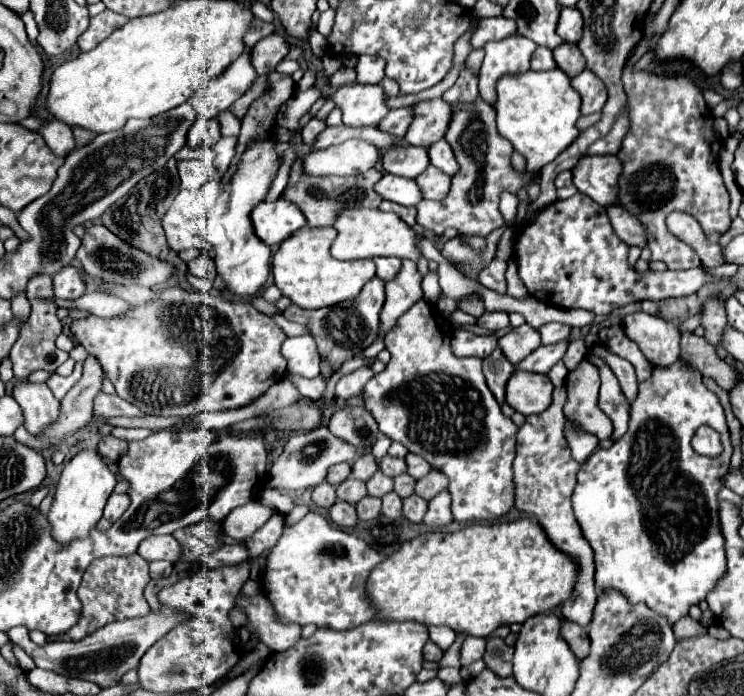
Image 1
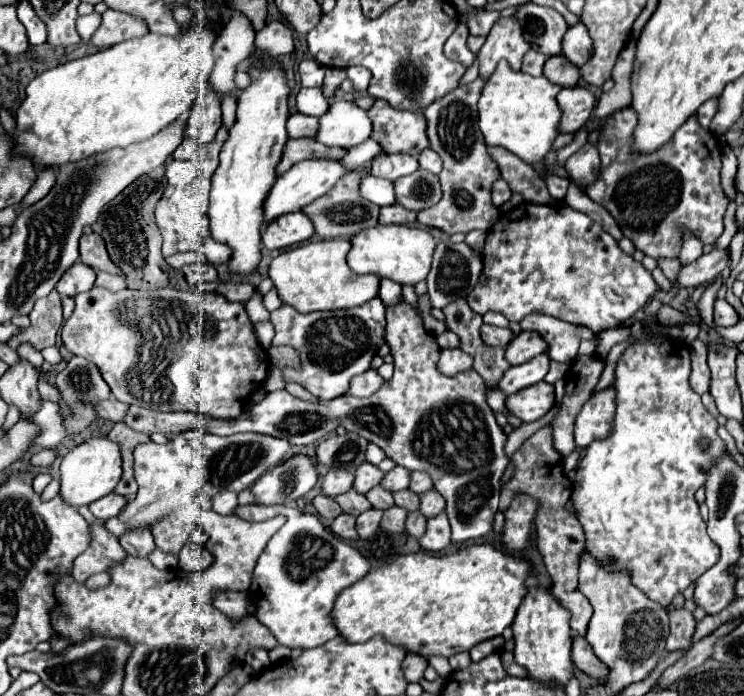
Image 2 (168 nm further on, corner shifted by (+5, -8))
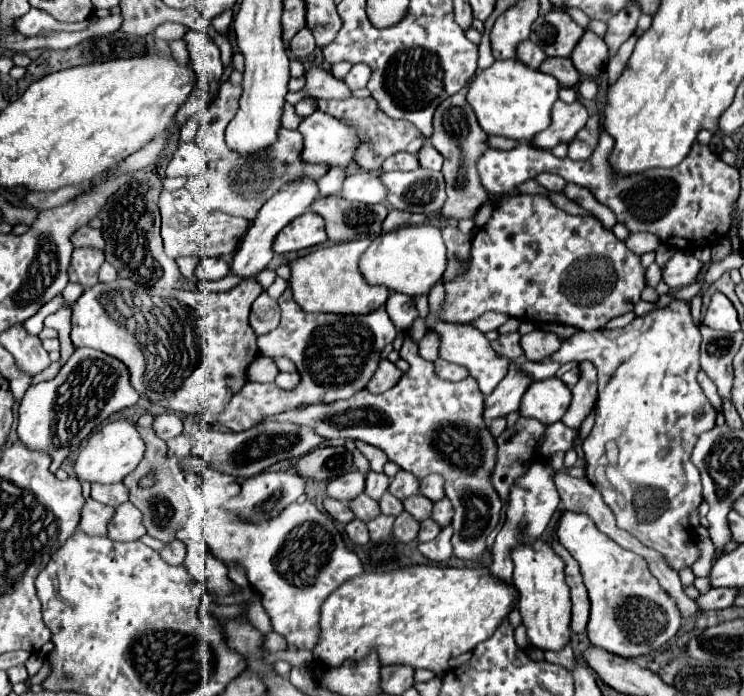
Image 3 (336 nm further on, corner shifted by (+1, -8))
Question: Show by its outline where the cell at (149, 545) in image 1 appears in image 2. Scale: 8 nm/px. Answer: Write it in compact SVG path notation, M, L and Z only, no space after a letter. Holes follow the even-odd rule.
M139 527L135 531L127 531L127 535L119 537L119 543L129 555L135 555L135 557L147 557L147 553L155 549L153 535L145 527Z

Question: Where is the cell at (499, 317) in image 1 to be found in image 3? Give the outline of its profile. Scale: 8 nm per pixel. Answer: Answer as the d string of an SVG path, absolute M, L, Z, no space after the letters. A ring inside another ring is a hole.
M517 331L515 333L505 333L505 335L499 335L495 341L491 341L491 347L499 355L503 355L511 361L517 361L519 357L523 357L523 349L519 345L519 339L521 339L521 335Z

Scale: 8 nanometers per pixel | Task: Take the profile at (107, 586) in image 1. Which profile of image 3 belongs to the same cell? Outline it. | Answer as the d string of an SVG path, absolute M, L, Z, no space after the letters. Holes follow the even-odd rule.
M87 499L85 507L81 511L79 529L87 535L93 535L93 537L105 537L111 515L113 515L111 507L101 507L101 503L95 503L93 499Z

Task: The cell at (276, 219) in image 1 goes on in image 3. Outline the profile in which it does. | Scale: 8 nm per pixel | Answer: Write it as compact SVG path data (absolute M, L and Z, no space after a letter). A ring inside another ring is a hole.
M303 213L301 217L293 219L289 225L285 225L279 235L275 237L273 251L275 253L289 253L307 249L313 245L319 245L327 241L323 219L317 213Z

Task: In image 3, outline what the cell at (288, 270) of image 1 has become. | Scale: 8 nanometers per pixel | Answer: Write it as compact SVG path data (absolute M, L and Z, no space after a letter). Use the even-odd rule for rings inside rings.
M367 239L347 241L331 247L319 247L309 255L289 263L291 269L289 287L293 291L295 303L307 313L323 311L323 313L347 313L347 315L371 313L377 307L381 307L389 297L389 289L369 285L357 267L359 257L367 247L369 247Z

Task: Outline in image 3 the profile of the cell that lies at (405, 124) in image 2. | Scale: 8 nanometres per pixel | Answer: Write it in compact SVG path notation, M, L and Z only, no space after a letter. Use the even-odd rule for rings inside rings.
M349 97L349 99L343 99L343 101L327 101L327 99L319 99L319 109L325 111L325 113L331 113L335 117L343 117L347 119L351 125L357 127L359 131L359 137L361 137L361 147L359 151L355 153L355 163L367 171L377 171L381 167L381 163L397 153L397 151L407 151L407 153L417 153L423 143L425 143L425 137L419 133L419 129L409 123L409 121L397 121L397 119L391 119L387 117L379 105L375 103L373 97L367 97L367 99L357 99L357 97Z

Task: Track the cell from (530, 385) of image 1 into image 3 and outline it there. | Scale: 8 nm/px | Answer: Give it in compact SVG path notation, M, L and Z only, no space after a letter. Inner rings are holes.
M549 377L545 381L533 381L531 387L525 391L521 399L519 413L521 417L531 417L541 421L543 425L551 425L561 421L567 407L571 403L571 391L567 385L557 379Z

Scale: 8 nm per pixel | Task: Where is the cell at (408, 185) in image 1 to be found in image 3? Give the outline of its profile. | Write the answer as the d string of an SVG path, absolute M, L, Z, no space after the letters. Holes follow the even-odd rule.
M361 171L355 175L349 175L343 183L341 195L349 201L361 201L361 203L385 203L387 187L379 179L379 175Z

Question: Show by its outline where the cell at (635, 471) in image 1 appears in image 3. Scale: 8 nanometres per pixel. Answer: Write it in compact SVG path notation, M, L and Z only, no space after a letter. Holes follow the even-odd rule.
M673 301L673 303L667 305L667 307L659 307L659 309L647 313L647 315L643 315L643 317L635 317L635 319L633 319L627 327L623 327L623 329L603 329L603 331L591 331L591 333L589 333L589 331L579 331L579 333L575 333L573 337L565 339L563 345L561 345L561 349L559 349L555 355L549 355L547 359L537 361L537 363L533 363L533 361L521 363L521 365L523 365L523 371L527 371L527 375L533 375L535 381L553 377L555 371L557 371L561 365L569 363L569 361L581 363L581 361L587 359L587 361L591 361L591 363L597 367L597 371L599 371L599 399L597 399L597 405L595 405L595 427L591 429L589 437L583 441L583 451L585 451L585 475L587 475L589 483L601 493L601 497L603 497L603 501L609 505L609 509L615 513L615 517L617 517L617 527L619 527L619 529L625 529L627 533L631 533L633 537L637 537L645 547L649 547L649 549L661 553L661 557L667 561L667 565L671 565L671 569L675 569L675 571L681 571L681 569L685 569L685 567L691 567L691 565L699 559L699 553L701 553L699 547L697 547L697 541L695 541L693 525L691 525L691 521L689 521L691 511L695 511L695 509L699 507L699 503L701 503L699 471L697 471L697 467L691 463L691 451L693 451L695 441L699 439L699 435L705 433L705 431L709 431L711 427L715 427L715 417L717 417L715 409L711 407L711 403L707 401L707 397L703 395L703 391L701 391L701 387L699 387L699 383L697 383L697 373L699 373L699 369L701 369L701 367L699 367L699 345L701 345L701 333L699 333L699 329L695 327L695 323L693 323L693 319L691 319L689 303L685 303L685 301ZM617 497L623 497L623 501L625 501L625 505L627 505L625 509L619 507L619 499L617 499Z

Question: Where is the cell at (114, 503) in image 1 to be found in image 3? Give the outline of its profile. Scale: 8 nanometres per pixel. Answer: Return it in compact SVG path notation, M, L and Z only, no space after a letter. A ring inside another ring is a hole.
M123 483L95 485L95 487L91 487L91 499L115 509L115 507L119 507L121 503L125 503L129 499L129 489Z

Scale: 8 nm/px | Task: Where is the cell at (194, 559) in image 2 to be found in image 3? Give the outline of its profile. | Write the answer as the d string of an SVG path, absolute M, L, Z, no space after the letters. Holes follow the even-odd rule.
M175 539L175 543L169 543L163 551L161 551L161 557L171 563L171 565L183 565L185 561L185 543Z

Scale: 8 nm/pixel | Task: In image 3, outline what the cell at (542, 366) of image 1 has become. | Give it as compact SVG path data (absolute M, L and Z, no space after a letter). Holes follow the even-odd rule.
M509 361L509 373L499 383L499 387L485 399L485 421L505 417L519 409L519 401L533 379L519 367L519 363Z

